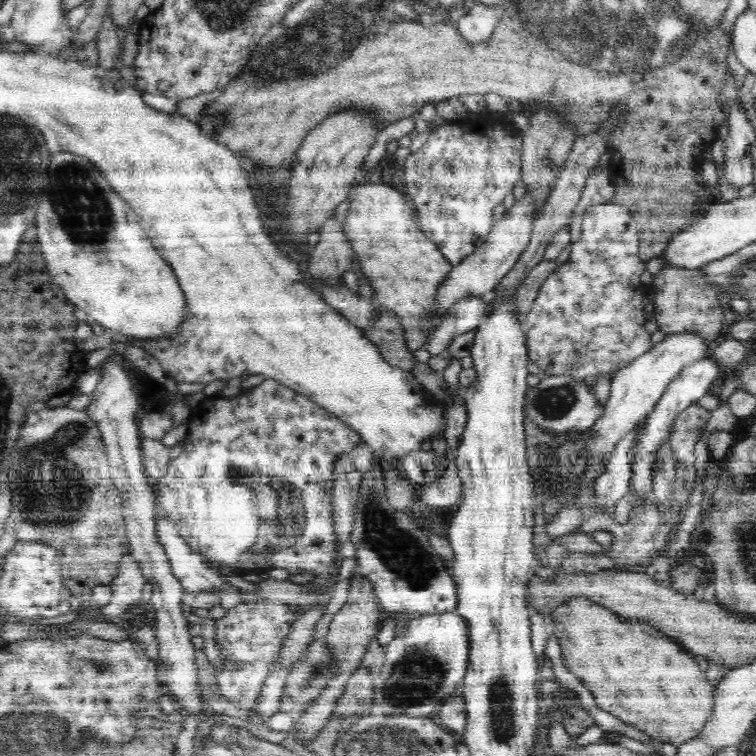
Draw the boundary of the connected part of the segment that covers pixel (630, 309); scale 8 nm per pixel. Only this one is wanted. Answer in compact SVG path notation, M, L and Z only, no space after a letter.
M618 203L592 205L583 214L581 237L579 241L573 244L569 259L558 266L557 269L544 280L542 288L538 291L538 297L532 304L528 316L526 316L524 332L527 337L526 351L528 351L529 360L532 361L532 363L536 363L546 375L572 376L575 380L584 382L584 386L590 385L593 387L598 382L600 376L607 375L610 380L612 380L624 366L628 366L630 362L636 360L636 357L642 356L641 354L644 354L652 348L651 334L648 334L644 328L647 319L643 316L642 303L645 298L644 294L646 294L646 289L643 288L645 285L640 281L640 276L642 276L642 272L645 272L646 262L642 262L639 255L641 241L638 238L638 229L636 226L637 222L634 222L632 214L630 214L630 209Z

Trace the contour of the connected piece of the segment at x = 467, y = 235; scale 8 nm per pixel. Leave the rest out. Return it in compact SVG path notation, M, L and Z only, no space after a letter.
M446 123L429 134L421 149L405 158L404 183L407 197L417 210L419 229L426 238L438 245L438 249L452 265L460 264L474 249L481 247L492 228L502 202L512 193L521 176L521 152L523 133L510 136L502 128L478 126L470 132L468 128Z

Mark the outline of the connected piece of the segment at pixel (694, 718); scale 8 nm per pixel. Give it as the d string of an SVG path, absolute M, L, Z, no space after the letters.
M572 597L558 605L556 609L551 610L552 620L554 621L554 636L558 639L560 648L562 650L561 656L564 660L564 665L568 668L571 674L576 674L581 682L588 682L586 688L590 688L590 692L596 698L595 702L598 704L600 710L606 710L614 716L618 716L620 720L624 720L626 724L632 724L634 728L642 730L652 739L660 740L660 742L669 742L678 748L683 742L696 738L697 734L702 730L702 727L710 720L713 711L713 696L715 686L710 685L706 681L705 673L700 671L698 663L694 662L692 654L687 652L678 643L674 642L672 638L664 633L658 631L650 625L650 623L640 623L640 621L630 621L630 619L622 619L616 615L614 611L602 607L602 605L592 601L588 597Z

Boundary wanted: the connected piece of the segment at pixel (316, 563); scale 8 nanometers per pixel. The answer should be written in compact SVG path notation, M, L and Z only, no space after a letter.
M267 377L260 385L246 384L242 392L235 397L206 397L196 407L190 408L190 411L189 420L186 422L188 433L183 441L184 450L170 461L166 474L155 482L158 485L157 506L160 506L161 512L168 515L178 526L178 533L182 535L184 541L192 547L192 550L208 558L213 568L225 571L234 568L251 570L262 562L263 566L270 566L270 569L284 568L290 575L313 572L317 576L322 574L328 576L334 562L338 560L338 537L334 533L332 521L333 466L341 454L350 452L354 446L366 444L358 432L344 424L330 411L318 406L310 397Z

